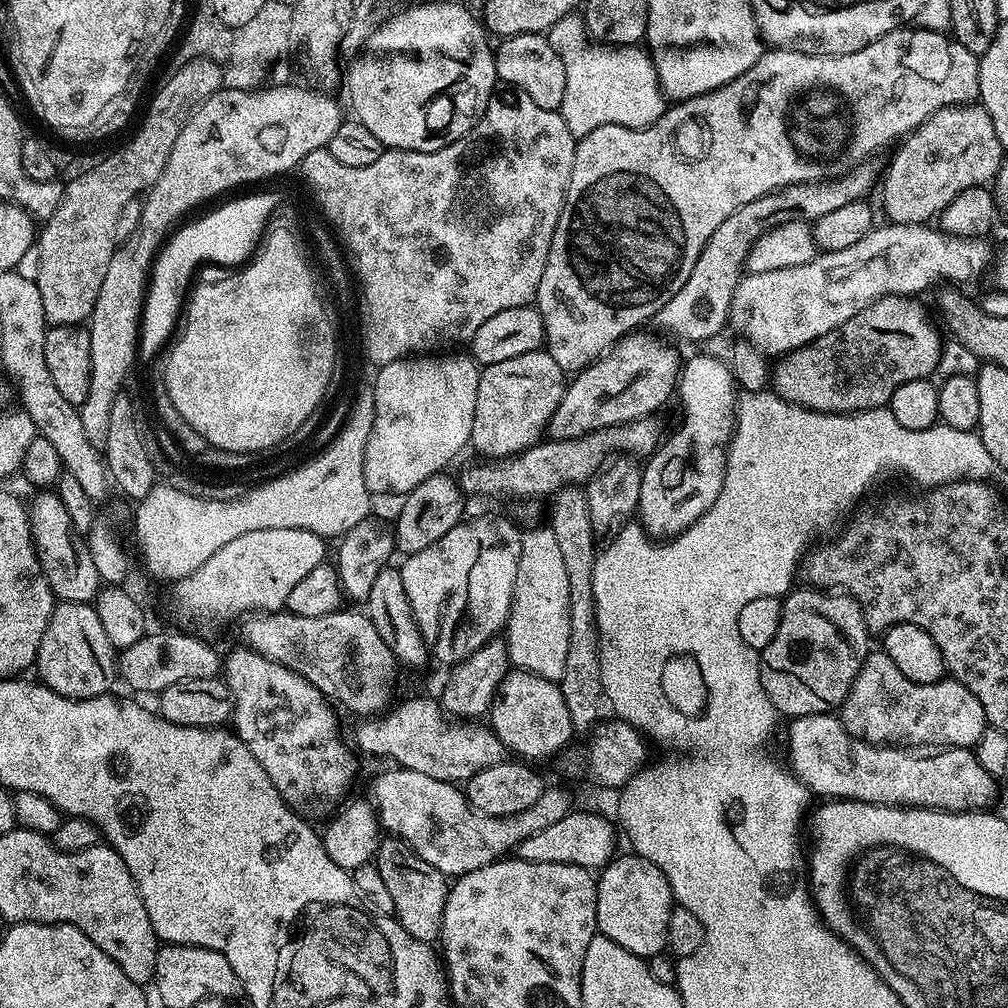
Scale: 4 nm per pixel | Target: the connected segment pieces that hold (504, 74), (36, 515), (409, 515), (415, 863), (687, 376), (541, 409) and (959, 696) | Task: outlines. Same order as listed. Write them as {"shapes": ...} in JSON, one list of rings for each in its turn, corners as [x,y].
{"shapes":[[[[527,32],[501,39],[499,44],[494,52],[497,81],[503,82],[509,88],[522,90],[522,94],[530,94],[531,100],[542,106],[542,110],[559,110],[562,97],[566,94],[566,66],[562,66],[562,58],[558,58],[547,35]]],[[[40,490],[35,495],[32,504],[30,500],[27,505],[28,521],[32,531],[32,541],[52,595],[60,602],[92,604],[100,593],[102,581],[87,543],[83,539],[74,538],[70,514],[66,514],[66,506],[62,506],[59,491]]],[[[443,471],[426,478],[426,482],[414,486],[414,490],[410,490],[399,501],[400,513],[396,516],[396,528],[394,527],[394,548],[397,553],[404,552],[405,557],[418,554],[418,550],[434,546],[438,538],[450,534],[450,530],[454,530],[454,526],[465,519],[466,500],[460,490],[460,481],[455,475],[448,475],[447,471]]],[[[395,838],[381,839],[380,849],[376,851],[374,863],[378,874],[382,874],[382,879],[385,880],[386,886],[390,890],[390,898],[394,901],[394,915],[396,921],[402,926],[402,930],[406,930],[406,934],[418,938],[424,944],[439,941],[442,914],[446,910],[446,898],[450,887],[449,877],[434,870],[434,866],[430,866],[430,862],[422,862],[422,858],[418,858],[418,854],[414,854],[414,850],[406,841]]],[[[692,356],[683,361],[680,369],[680,379],[678,381],[678,400],[680,396],[680,420],[681,424],[673,430],[672,433],[663,437],[662,443],[651,456],[647,457],[646,463],[642,468],[642,490],[640,491],[640,506],[638,509],[639,523],[643,524],[648,535],[653,538],[671,538],[677,536],[680,532],[684,532],[698,518],[702,518],[702,514],[706,514],[706,510],[710,510],[710,506],[714,506],[714,502],[718,498],[718,494],[722,490],[722,482],[726,474],[726,466],[728,465],[728,445],[732,442],[732,434],[736,431],[736,397],[738,395],[738,387],[732,381],[733,369],[722,361],[715,360],[712,356]]],[[[546,350],[521,354],[519,358],[506,358],[506,362],[483,365],[478,382],[478,402],[474,402],[471,447],[476,447],[481,452],[481,457],[503,458],[516,456],[532,445],[541,443],[554,410],[558,410],[558,402],[562,402],[565,387],[564,369],[558,366],[558,362],[554,362],[554,358]]],[[[882,650],[869,651],[868,657],[865,658],[859,674],[854,678],[847,698],[844,699],[844,703],[838,709],[838,715],[840,721],[844,724],[845,730],[851,736],[877,746],[920,746],[916,744],[932,744],[928,746],[939,746],[940,748],[972,748],[982,738],[986,727],[982,702],[978,702],[978,698],[974,698],[974,694],[970,690],[966,690],[966,686],[962,686],[958,681],[951,678],[945,678],[933,684],[915,684],[914,682],[910,682],[910,678],[906,678],[906,674],[902,674],[902,670],[898,670],[898,666],[894,666],[894,662],[890,662],[890,658]]]]}

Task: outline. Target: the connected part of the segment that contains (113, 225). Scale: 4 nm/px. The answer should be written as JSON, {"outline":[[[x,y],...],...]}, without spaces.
{"outline":[[[210,56],[196,57],[176,70],[157,90],[148,108],[148,117],[132,143],[118,149],[113,156],[105,155],[94,170],[65,183],[58,210],[54,210],[39,229],[40,257],[35,282],[38,294],[42,294],[44,319],[49,325],[83,325],[91,316],[94,302],[98,302],[98,290],[102,290],[102,281],[110,267],[110,258],[114,258],[116,247],[132,232],[132,224],[124,224],[132,203],[134,208],[154,182],[158,182],[166,158],[170,158],[170,150],[189,116],[203,100],[224,87],[221,61],[212,60]]]}

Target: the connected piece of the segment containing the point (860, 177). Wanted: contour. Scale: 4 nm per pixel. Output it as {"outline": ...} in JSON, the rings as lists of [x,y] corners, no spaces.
{"outline":[[[868,162],[859,164],[845,176],[821,180],[819,184],[786,186],[762,198],[754,198],[754,202],[746,202],[746,206],[734,210],[734,214],[730,214],[730,218],[726,218],[726,222],[722,222],[714,234],[710,234],[710,242],[702,246],[702,254],[698,254],[698,262],[694,262],[694,270],[690,270],[686,286],[682,286],[682,290],[678,290],[678,294],[674,294],[670,302],[666,302],[666,306],[656,313],[654,324],[665,332],[665,337],[673,336],[668,337],[673,341],[689,340],[696,344],[699,340],[718,335],[728,324],[730,302],[741,276],[745,275],[744,263],[753,242],[778,224],[795,220],[814,222],[822,218],[822,214],[830,214],[838,210],[838,206],[846,206],[846,202],[865,199],[869,195],[867,192],[878,184],[878,172],[876,176],[870,165]]]}

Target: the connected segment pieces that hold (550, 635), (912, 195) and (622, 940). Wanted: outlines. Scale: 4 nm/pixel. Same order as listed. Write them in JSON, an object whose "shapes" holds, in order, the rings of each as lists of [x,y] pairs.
{"shapes":[[[[548,526],[525,531],[516,588],[506,625],[508,662],[513,669],[533,672],[547,680],[563,678],[566,652],[570,649],[570,583],[557,539]]],[[[976,102],[938,110],[925,124],[908,133],[896,150],[888,164],[888,173],[882,176],[884,212],[888,215],[885,217],[894,224],[928,224],[935,221],[940,212],[946,210],[958,194],[962,194],[962,190],[979,188],[995,181],[996,172],[1006,158],[1006,149],[998,142],[998,134],[994,134],[990,114]]],[[[635,854],[617,855],[599,869],[596,881],[596,931],[618,942],[622,950],[647,958],[668,947],[668,927],[674,907],[670,882],[654,862]]]]}

